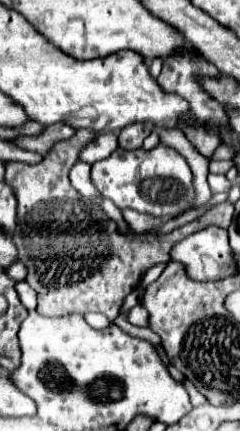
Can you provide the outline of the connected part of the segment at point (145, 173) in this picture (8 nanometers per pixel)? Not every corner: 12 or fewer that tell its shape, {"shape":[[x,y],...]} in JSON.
{"shape":[[118,148],[92,164],[118,208],[174,216],[194,204],[174,148]]}

